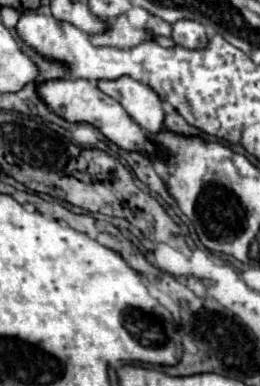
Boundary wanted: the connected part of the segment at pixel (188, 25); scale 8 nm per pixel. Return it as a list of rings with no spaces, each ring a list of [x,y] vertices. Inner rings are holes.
[[[180,20],[172,28],[172,40],[182,48],[206,48],[208,36],[200,22]]]

